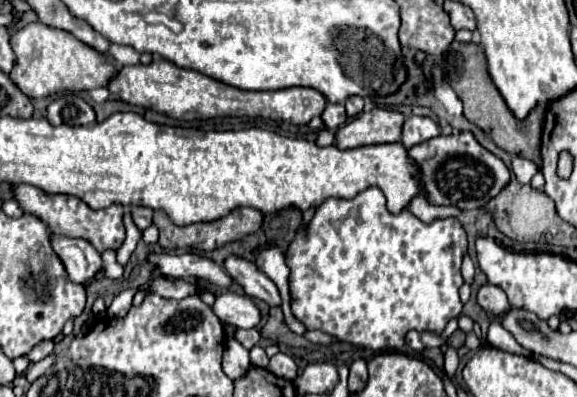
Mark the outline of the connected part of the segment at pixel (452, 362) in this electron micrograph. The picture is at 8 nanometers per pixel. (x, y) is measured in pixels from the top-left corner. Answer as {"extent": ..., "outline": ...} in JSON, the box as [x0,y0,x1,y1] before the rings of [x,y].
{"extent":[444,348,458,380],"outline":[[[448,348],[448,352],[444,354],[444,370],[448,372],[448,376],[454,380],[454,372],[458,368],[458,354],[456,354],[456,348]]]}

